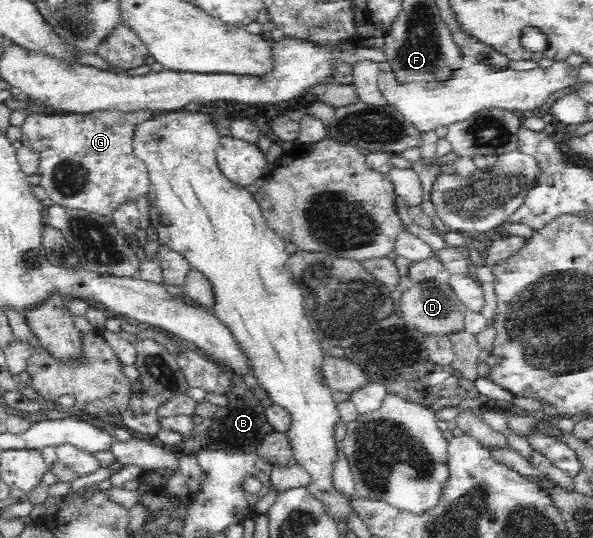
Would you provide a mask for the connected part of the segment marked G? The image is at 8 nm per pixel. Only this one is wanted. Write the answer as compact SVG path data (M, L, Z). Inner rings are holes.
M148 109L62 115L29 112L20 125L20 142L39 154L40 185L55 205L107 216L121 203L147 196L150 191L149 171L134 154L132 137L135 125L150 118L153 112Z

